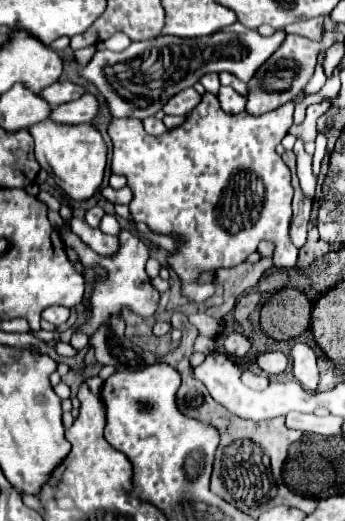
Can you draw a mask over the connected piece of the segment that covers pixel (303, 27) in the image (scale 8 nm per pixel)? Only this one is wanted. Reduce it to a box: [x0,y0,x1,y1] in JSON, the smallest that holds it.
[284,18,324,40]

